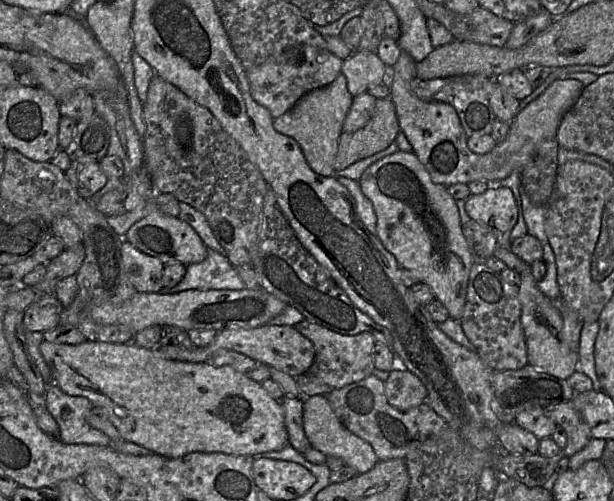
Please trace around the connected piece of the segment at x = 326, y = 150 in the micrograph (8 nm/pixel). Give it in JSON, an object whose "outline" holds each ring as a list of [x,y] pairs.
{"outline":[[[340,73],[331,84],[306,93],[292,109],[273,120],[273,127],[300,145],[309,167],[315,173],[324,177],[332,176],[335,174],[334,161],[339,138],[352,100],[346,77]]]}

